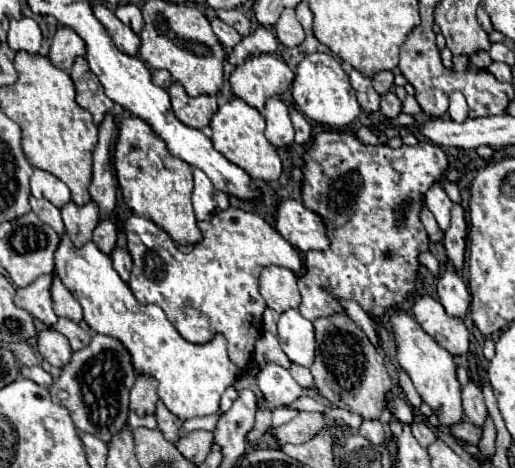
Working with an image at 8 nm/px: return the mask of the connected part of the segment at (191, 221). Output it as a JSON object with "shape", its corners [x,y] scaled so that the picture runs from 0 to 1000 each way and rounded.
{"shape":[[[245,250],[233,259],[233,288],[221,318],[221,357],[241,429],[252,447],[260,447],[272,464],[299,472],[350,524],[384,519],[392,511],[369,429],[373,417],[369,353],[350,340],[338,340],[322,323],[322,306],[315,306],[315,297],[283,280],[283,263],[276,263],[276,254]]]}

